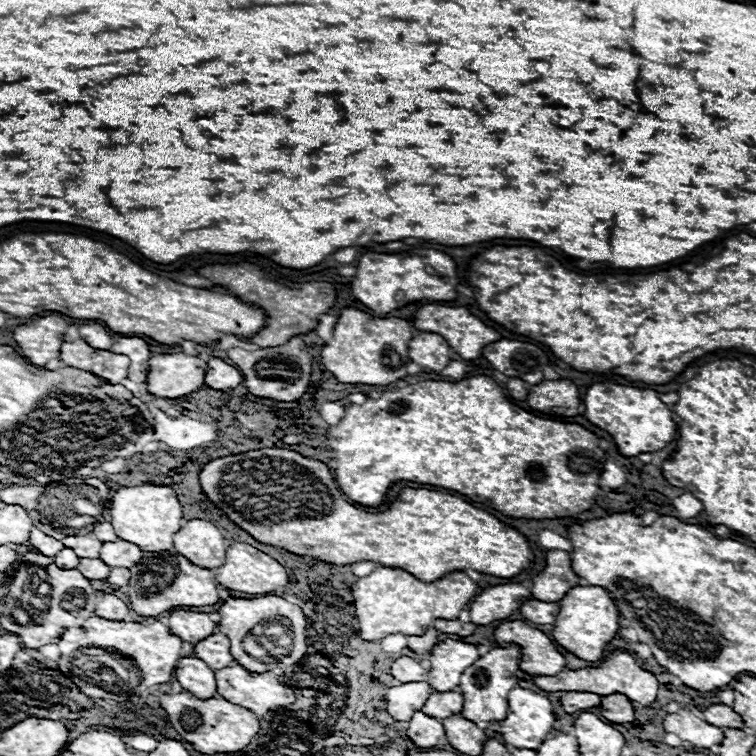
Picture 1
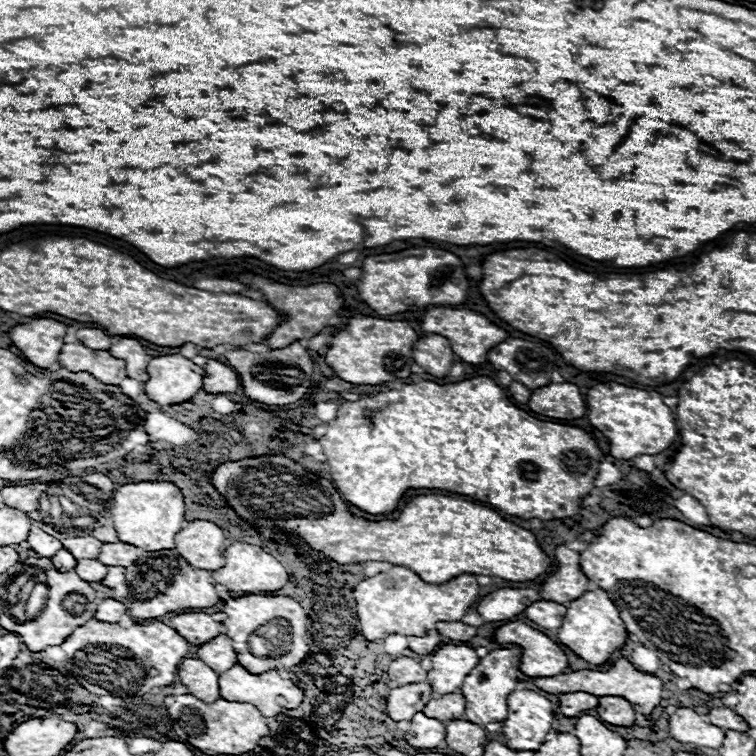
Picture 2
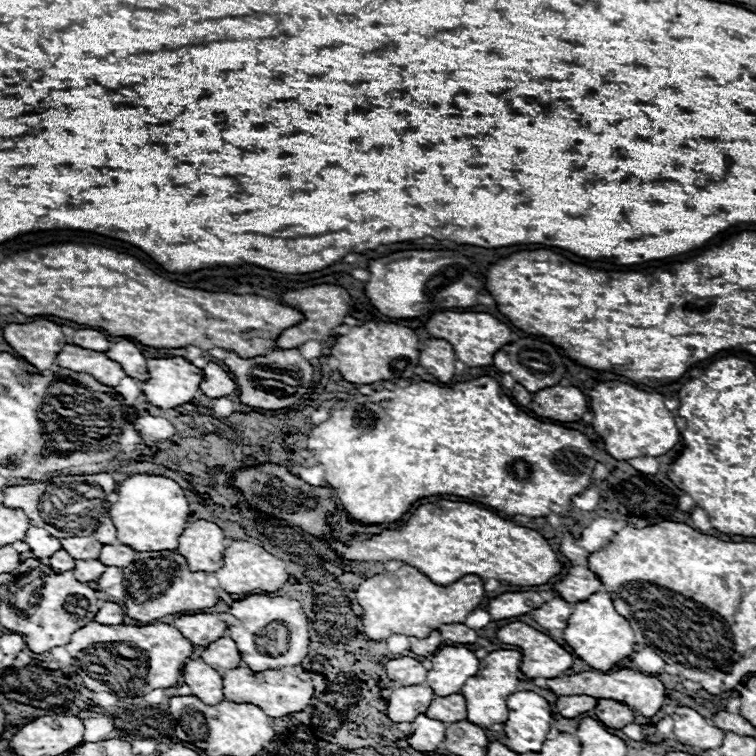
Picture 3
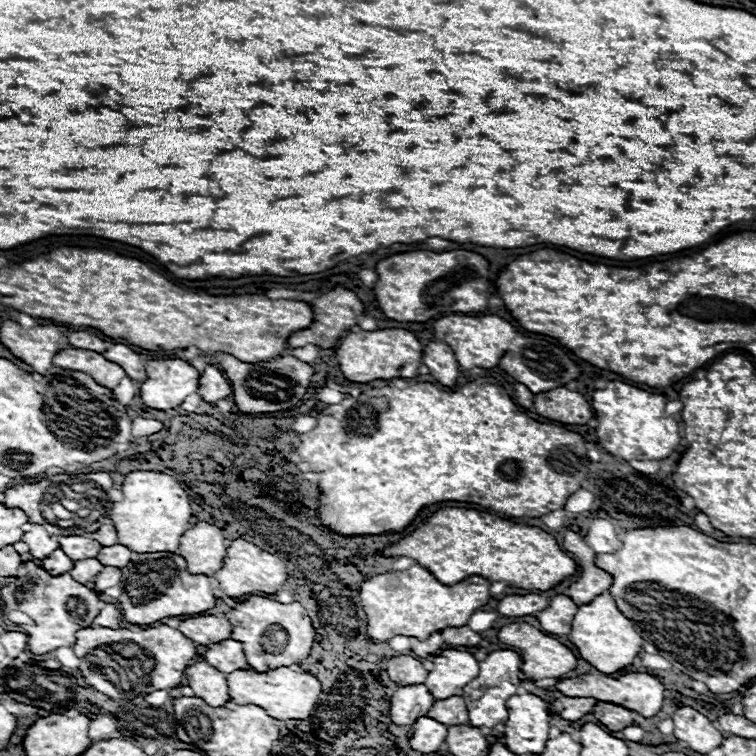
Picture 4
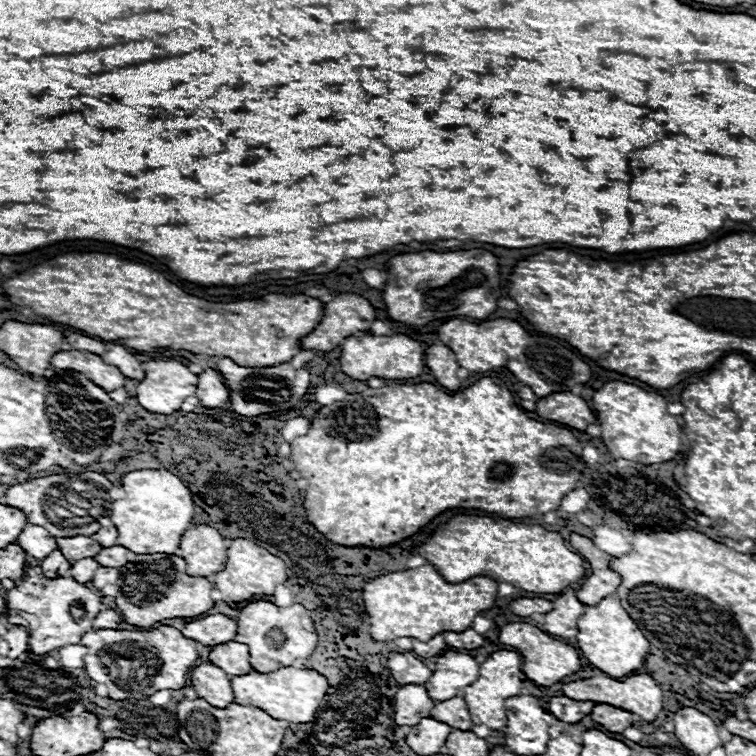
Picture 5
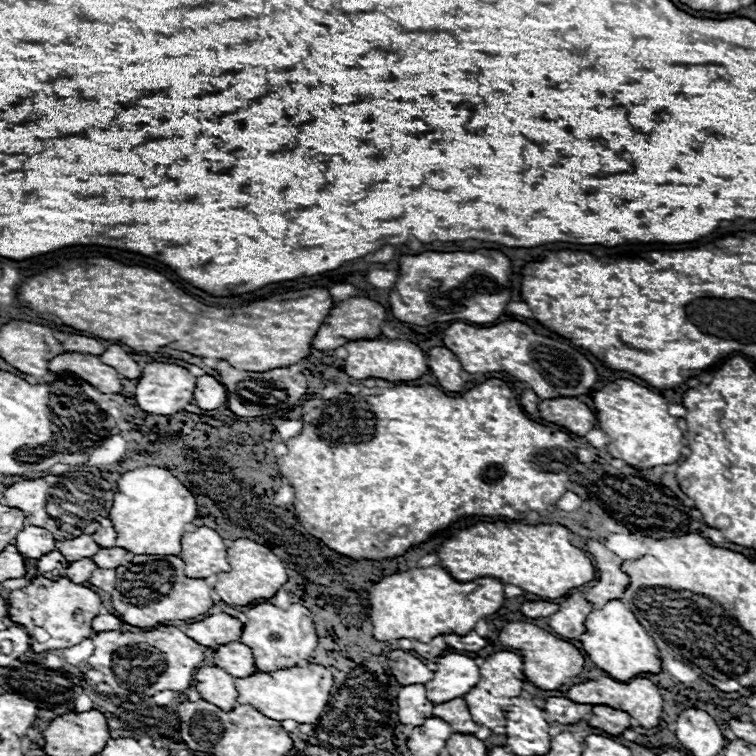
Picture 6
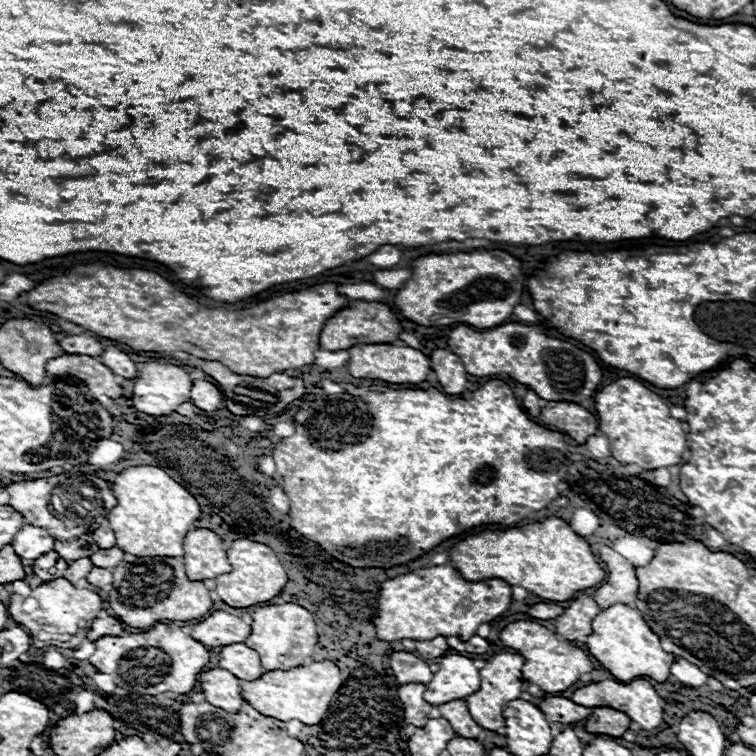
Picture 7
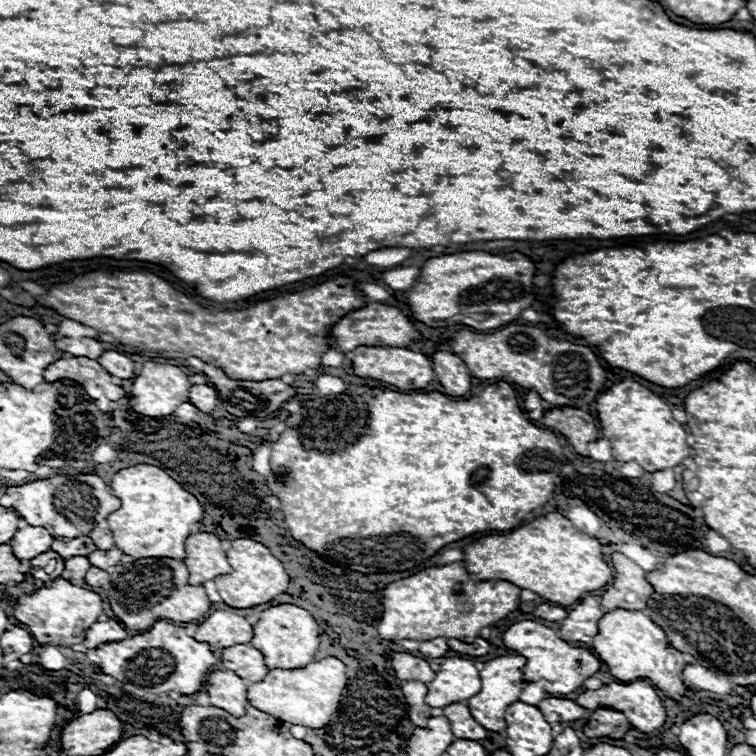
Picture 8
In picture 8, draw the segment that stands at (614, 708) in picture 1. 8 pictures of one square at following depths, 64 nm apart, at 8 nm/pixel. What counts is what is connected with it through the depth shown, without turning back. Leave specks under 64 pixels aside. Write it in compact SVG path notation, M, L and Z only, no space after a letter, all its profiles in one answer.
M598 708L584 726L584 734L588 738L608 736L620 740L628 730L630 730L630 722L626 720L626 716L612 708Z

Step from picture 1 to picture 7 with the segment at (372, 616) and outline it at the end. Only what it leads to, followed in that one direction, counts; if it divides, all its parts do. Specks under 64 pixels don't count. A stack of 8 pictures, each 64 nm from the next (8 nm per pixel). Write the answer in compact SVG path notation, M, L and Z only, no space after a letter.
M444 564L414 570L410 574L386 580L380 586L380 616L374 622L380 640L394 642L402 638L410 640L432 640L434 636L458 636L470 640L480 624L492 622L502 616L512 602L512 588L498 578L484 582L470 582L460 572Z

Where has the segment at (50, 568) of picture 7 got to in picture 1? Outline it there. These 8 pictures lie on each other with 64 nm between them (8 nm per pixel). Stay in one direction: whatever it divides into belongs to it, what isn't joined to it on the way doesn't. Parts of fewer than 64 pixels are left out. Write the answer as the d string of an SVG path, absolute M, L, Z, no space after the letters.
M64 548L54 556L54 564L58 564L58 568L76 568L78 566L78 556L74 554L74 550Z

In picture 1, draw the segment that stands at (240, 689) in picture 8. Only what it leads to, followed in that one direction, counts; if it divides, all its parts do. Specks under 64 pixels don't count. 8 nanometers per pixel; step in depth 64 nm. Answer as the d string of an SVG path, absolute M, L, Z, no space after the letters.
M194 656L180 658L176 664L176 670L174 670L174 676L186 692L190 692L194 696L202 696L202 700L216 696L214 672L202 660L198 660Z

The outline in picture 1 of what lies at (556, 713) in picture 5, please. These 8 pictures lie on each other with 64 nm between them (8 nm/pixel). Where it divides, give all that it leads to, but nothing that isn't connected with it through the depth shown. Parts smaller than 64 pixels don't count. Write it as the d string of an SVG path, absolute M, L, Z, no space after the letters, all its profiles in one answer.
M566 692L560 698L560 702L562 702L562 708L568 714L574 714L574 712L580 712L580 710L598 706L600 704L600 696L598 694L592 694L592 692Z

